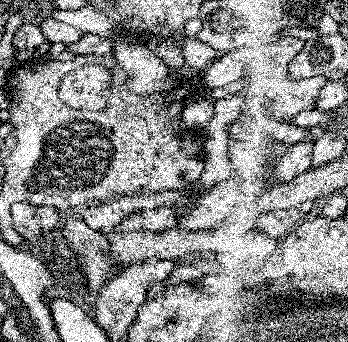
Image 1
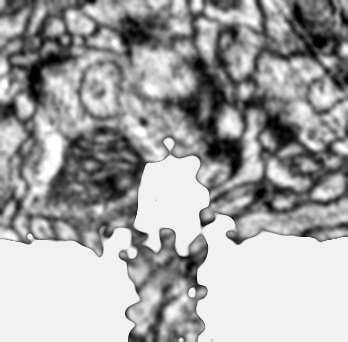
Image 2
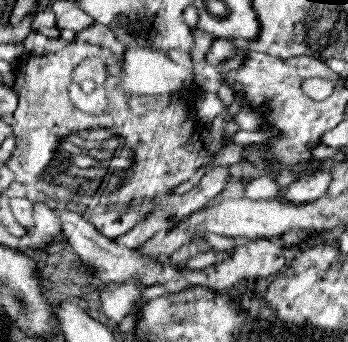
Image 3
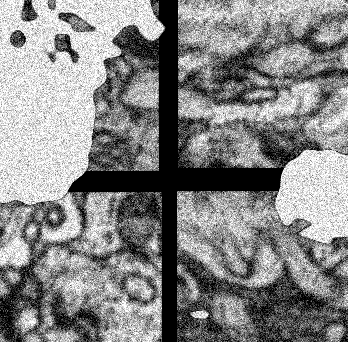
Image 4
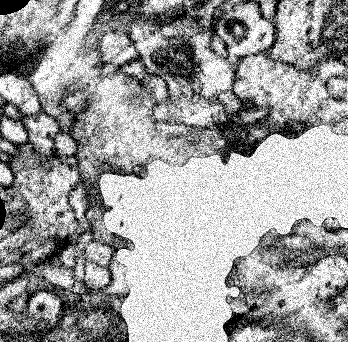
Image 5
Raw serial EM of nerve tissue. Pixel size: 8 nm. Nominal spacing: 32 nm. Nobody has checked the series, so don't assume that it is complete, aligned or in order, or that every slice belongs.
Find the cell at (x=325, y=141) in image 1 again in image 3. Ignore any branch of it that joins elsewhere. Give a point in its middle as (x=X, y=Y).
(x=347, y=176)

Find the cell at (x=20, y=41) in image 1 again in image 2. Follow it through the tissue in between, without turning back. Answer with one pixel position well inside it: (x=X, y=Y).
(x=53, y=28)

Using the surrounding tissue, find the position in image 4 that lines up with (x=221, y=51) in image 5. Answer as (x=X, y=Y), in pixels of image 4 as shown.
(x=31, y=235)

